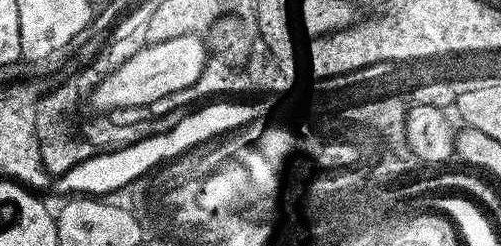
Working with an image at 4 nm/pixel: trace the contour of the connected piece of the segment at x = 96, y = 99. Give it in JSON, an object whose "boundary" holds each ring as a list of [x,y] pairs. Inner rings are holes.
{"boundary":[[[200,34],[171,37],[162,43],[150,43],[124,61],[91,94],[94,112],[113,113],[120,107],[148,108],[150,103],[177,90],[187,89],[203,73],[207,58],[207,43]]]}

